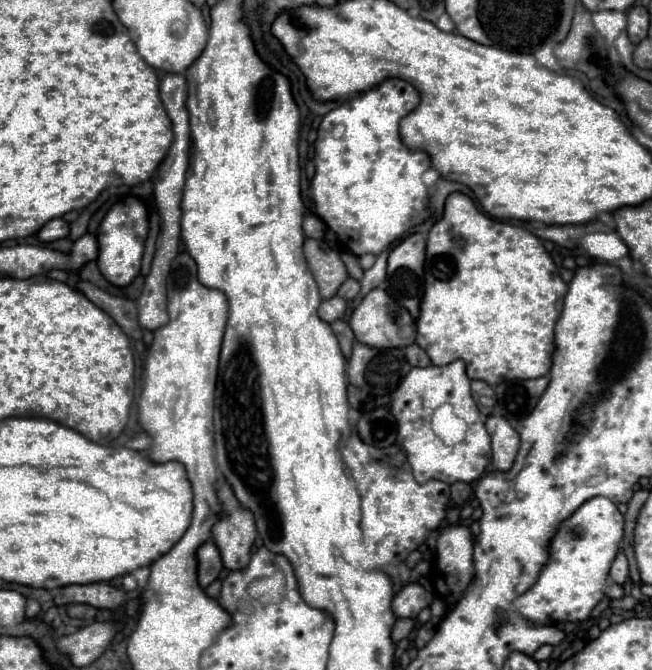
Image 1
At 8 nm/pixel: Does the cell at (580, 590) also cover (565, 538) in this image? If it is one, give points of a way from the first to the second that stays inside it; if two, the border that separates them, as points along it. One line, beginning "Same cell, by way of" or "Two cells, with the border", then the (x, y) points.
Same cell, by way of (588, 586), (567, 558)

